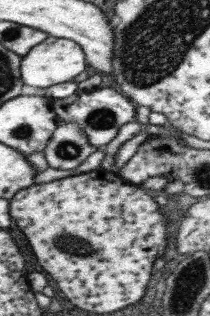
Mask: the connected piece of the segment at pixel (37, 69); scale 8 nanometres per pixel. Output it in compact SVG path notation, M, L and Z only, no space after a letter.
M49 36L45 42L35 46L22 61L22 79L25 85L47 89L59 83L74 82L77 75L87 69L86 51L72 39Z

